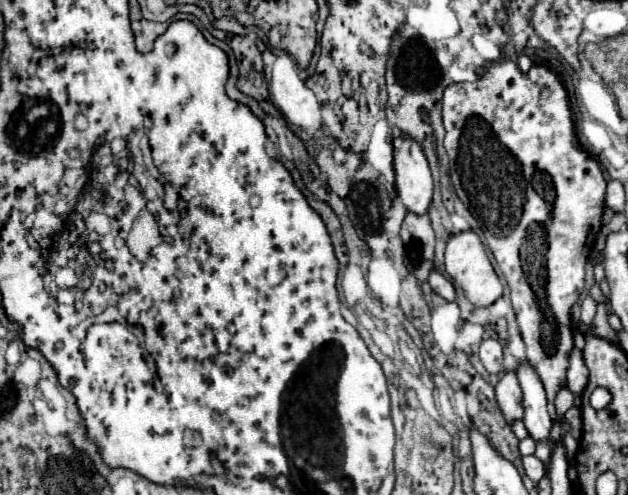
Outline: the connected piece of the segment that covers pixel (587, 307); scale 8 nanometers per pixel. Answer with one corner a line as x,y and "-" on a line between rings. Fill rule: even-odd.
585,297
585,299
581,301
581,321
583,321
583,323
593,321
593,317
595,317
595,307
597,307
597,303
595,303
591,297

